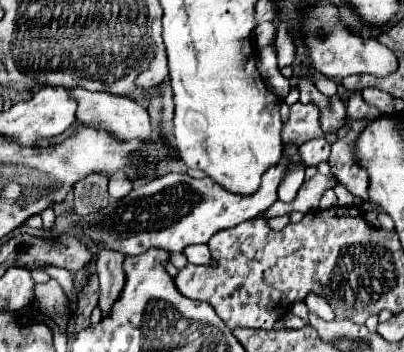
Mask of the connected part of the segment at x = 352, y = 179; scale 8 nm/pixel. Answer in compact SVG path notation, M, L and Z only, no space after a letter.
M357 120L354 121L349 132L339 138L334 144L331 145L331 158L329 158L329 166L333 176L345 186L349 188L349 192L361 196L363 200L367 200L365 196L365 188L367 188L367 176L363 168L357 168L355 160L351 158L349 152L349 144L353 144L353 140L359 137L359 134L365 129L371 120Z

